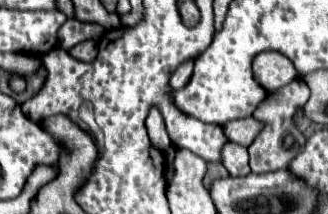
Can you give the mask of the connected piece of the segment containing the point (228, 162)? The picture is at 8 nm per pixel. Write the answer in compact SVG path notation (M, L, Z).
M236 143L224 145L222 165L230 171L232 177L244 177L244 175L248 175L250 173L250 167L248 167L248 151L242 145L236 145Z

